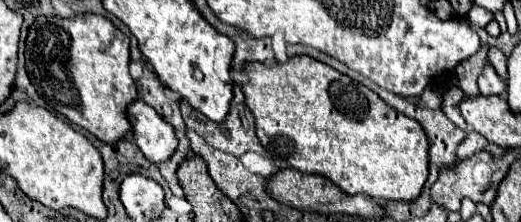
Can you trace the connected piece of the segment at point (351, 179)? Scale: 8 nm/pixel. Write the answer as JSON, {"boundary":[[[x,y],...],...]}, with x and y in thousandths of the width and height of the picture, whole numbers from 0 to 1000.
{"boundary":[[[566,252],[528,297],[482,279],[470,297],[470,324],[482,351],[482,378],[466,387],[470,459],[489,523],[493,613],[520,712],[582,784],[624,793],[666,874],[704,874],[724,901],[774,910],[793,910],[808,874],[823,784],[823,631],[800,541],[739,468],[704,387],[593,252]]]}

